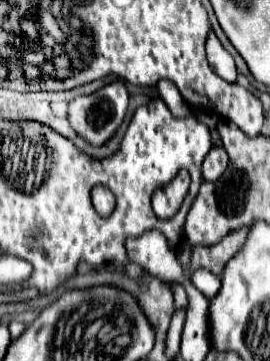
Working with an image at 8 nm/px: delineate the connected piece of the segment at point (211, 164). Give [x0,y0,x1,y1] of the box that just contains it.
[202,149,229,181]

